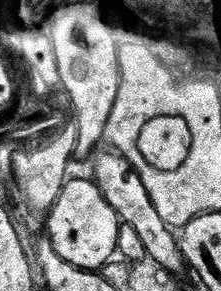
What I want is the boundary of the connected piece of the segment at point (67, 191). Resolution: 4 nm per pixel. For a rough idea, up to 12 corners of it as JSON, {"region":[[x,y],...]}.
{"region":[[68,179],[46,220],[65,262],[116,259],[119,215],[94,179]]}

